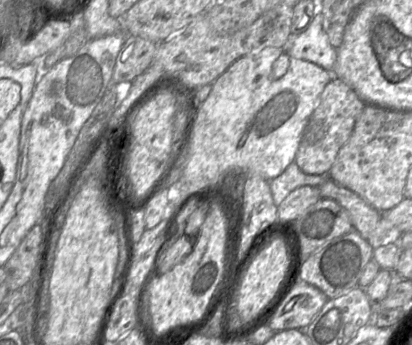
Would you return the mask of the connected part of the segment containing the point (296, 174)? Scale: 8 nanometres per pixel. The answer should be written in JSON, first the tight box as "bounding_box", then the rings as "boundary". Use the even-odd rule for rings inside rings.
{"bounding_box":[269,160,331,207],"boundary":[[[294,160],[279,176],[270,180],[269,185],[273,201],[278,207],[294,189],[304,185],[319,187],[328,179],[331,179],[328,173],[322,175],[304,173]]]}

